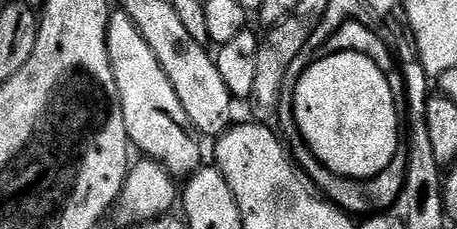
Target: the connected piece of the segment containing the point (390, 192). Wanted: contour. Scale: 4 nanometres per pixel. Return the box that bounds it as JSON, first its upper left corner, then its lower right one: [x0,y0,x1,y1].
[276,57,396,213]

